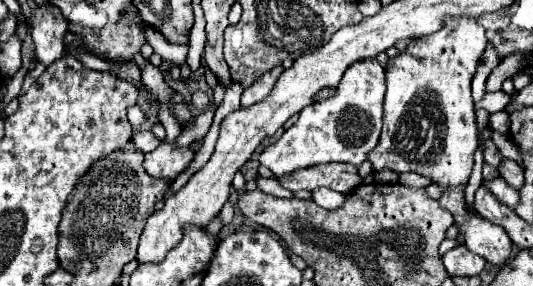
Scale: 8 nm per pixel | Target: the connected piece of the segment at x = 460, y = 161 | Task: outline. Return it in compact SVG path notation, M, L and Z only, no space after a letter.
M448 18L442 30L412 38L408 48L400 52L398 58L390 58L386 66L386 98L384 98L384 126L380 134L380 144L368 154L368 162L374 166L374 172L392 170L392 172L418 172L438 184L444 194L440 196L440 204L454 216L454 224L464 236L464 244L470 252L486 258L490 264L504 264L512 252L512 240L498 224L484 220L472 210L466 202L464 190L468 186L468 178L474 164L474 150L478 146L478 126L474 116L474 100L470 96L470 80L476 72L480 56L486 50L484 28L474 18Z

